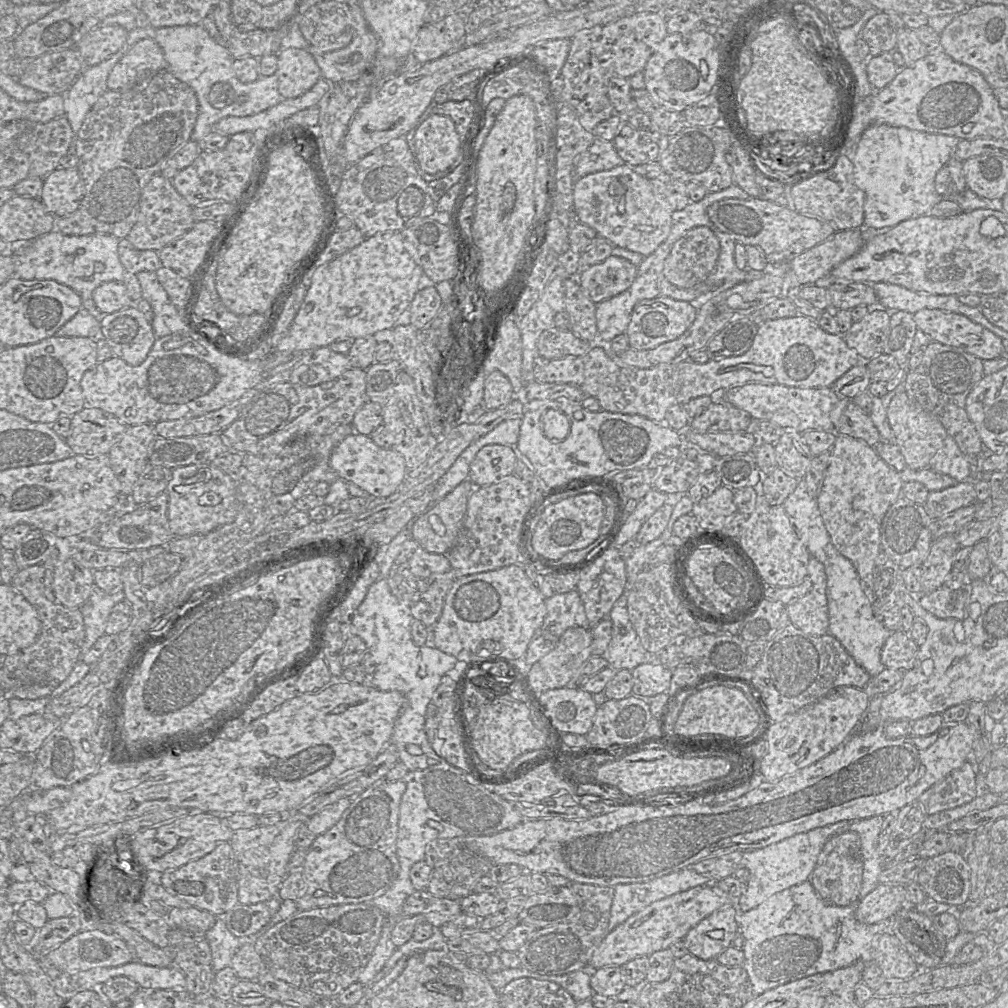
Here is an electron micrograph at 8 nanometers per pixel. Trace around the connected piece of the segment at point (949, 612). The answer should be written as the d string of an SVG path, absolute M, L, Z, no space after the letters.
M938 588L921 597L919 605L940 619L963 619L968 598L968 589Z

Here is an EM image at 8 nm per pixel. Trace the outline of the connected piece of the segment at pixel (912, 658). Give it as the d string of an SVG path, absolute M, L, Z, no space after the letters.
M895 631L885 641L881 662L885 668L911 670L915 667L919 645L908 632Z

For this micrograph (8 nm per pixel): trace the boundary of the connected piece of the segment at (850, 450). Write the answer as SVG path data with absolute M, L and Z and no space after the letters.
M837 434L832 456L816 500L835 548L855 567L865 593L876 599L873 585L875 559L880 553L880 526L889 507L902 497L904 481L864 440Z

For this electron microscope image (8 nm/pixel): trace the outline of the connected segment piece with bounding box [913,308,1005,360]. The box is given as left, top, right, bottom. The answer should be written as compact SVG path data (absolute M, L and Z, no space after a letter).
M924 308L915 312L913 317L918 330L928 334L933 341L959 348L982 360L999 358L1005 349L1002 338L960 313Z

